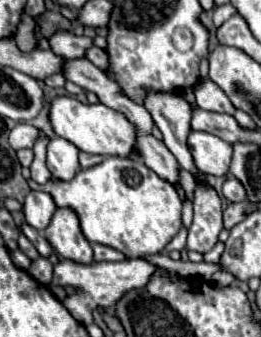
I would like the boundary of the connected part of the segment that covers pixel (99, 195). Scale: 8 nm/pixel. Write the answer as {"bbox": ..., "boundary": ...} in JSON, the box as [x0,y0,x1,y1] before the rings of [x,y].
{"bbox":[29,157,183,257],"boundary":[[[105,157],[99,165],[89,169],[81,169],[73,181],[53,181],[49,179],[45,185],[37,185],[29,181],[35,191],[45,191],[53,197],[57,207],[73,209],[79,217],[81,231],[87,241],[101,243],[121,251],[125,257],[141,257],[149,253],[161,253],[173,235],[183,227],[181,225],[181,197],[173,185],[161,181],[157,173],[153,173],[143,161],[133,161],[125,157]]]}

